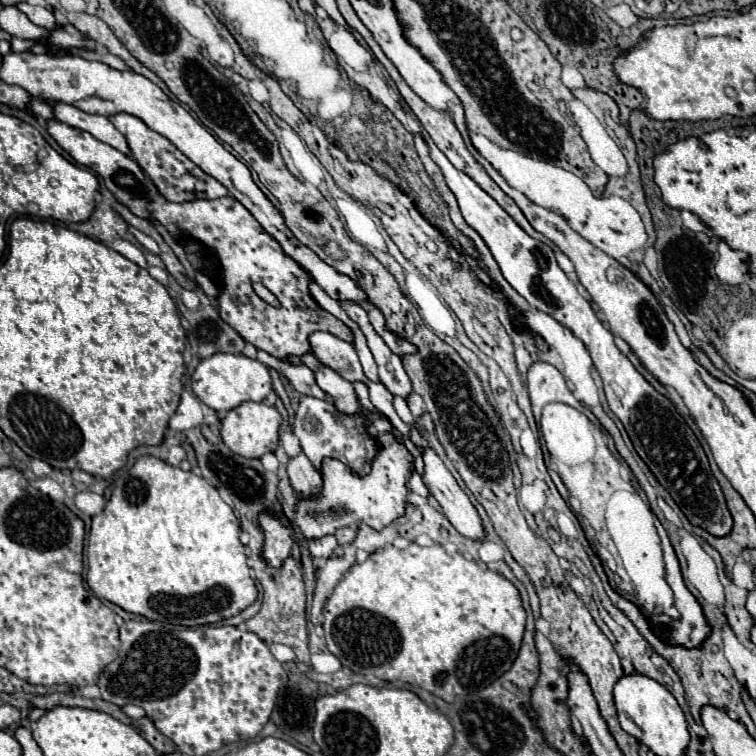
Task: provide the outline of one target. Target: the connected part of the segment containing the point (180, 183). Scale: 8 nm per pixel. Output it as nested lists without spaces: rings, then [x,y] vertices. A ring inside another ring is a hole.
[[[116,114],[116,116],[110,116],[110,120],[126,136],[136,162],[142,166],[142,170],[150,176],[150,180],[158,186],[158,190],[170,202],[188,202],[188,200],[196,200],[196,198],[228,196],[228,190],[218,180],[214,180],[206,172],[202,172],[192,160],[184,158],[184,154],[180,154],[180,150],[176,150],[176,146],[172,146],[172,142],[168,142],[164,136],[150,130],[140,118],[130,116],[130,114]]]

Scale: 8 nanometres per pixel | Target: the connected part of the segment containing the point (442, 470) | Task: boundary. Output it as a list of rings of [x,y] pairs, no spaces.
[[[412,428],[412,442],[418,444],[418,446],[424,446],[426,452],[424,452],[424,466],[426,466],[426,474],[424,474],[424,484],[426,488],[430,490],[430,494],[440,502],[442,510],[444,510],[444,516],[450,520],[450,524],[460,532],[464,534],[466,538],[470,540],[484,540],[486,532],[484,532],[484,524],[482,524],[482,518],[478,514],[478,510],[472,506],[470,498],[464,494],[464,490],[458,486],[458,482],[454,480],[454,476],[450,474],[450,470],[444,466],[444,462],[436,456],[436,452],[428,446],[428,442],[418,434],[418,430]]]

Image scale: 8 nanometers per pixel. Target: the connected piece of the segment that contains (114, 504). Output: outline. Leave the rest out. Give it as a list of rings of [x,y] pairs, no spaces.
[[[154,456],[138,458],[130,472],[122,472],[116,478],[106,508],[92,518],[88,564],[86,582],[98,598],[148,620],[180,626],[202,626],[230,618],[250,606],[258,594],[250,578],[244,546],[240,544],[240,524],[234,510],[204,478],[174,468]]]

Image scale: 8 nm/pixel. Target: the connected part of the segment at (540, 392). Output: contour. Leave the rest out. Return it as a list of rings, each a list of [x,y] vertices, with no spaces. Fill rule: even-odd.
[[[536,362],[530,366],[528,392],[530,392],[530,402],[532,402],[536,422],[540,420],[542,408],[550,402],[564,402],[564,404],[576,406],[576,398],[568,390],[562,374],[556,372],[556,368],[546,362]]]

